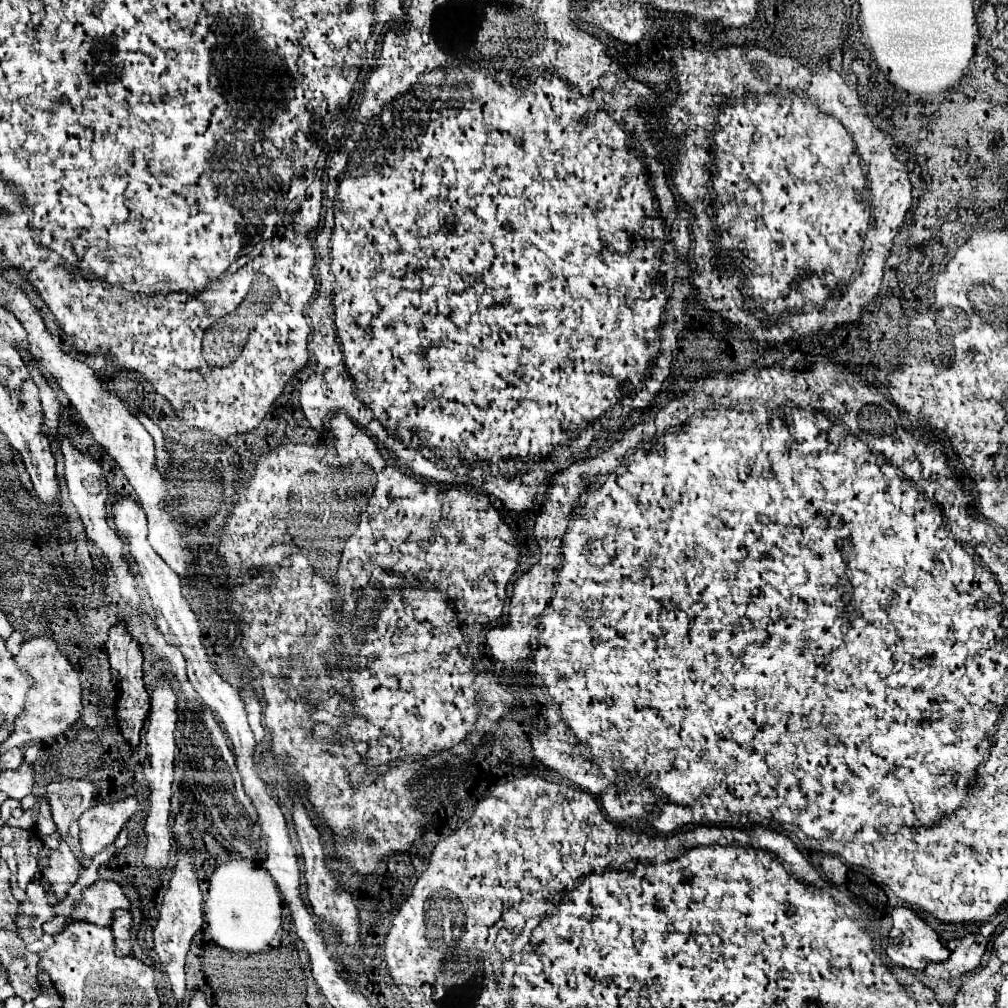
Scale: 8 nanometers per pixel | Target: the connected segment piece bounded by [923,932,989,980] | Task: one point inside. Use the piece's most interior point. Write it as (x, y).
(966, 953)

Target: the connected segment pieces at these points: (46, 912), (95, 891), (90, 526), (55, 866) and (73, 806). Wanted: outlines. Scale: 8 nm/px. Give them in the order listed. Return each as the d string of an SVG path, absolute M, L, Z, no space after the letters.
M31 882L27 886L27 900L21 902L19 916L15 920L17 926L21 928L19 938L25 944L38 940L43 934L39 926L51 918L53 918L53 906L49 902L49 894L45 886L41 886L39 882Z
M99 880L83 892L83 900L71 914L73 920L93 920L93 924L111 924L117 908L131 908L125 888L115 880Z
M59 440L59 448L65 456L65 480L67 480L67 486L69 486L69 498L71 502L75 504L85 528L87 528L87 536L101 548L101 552L109 558L111 562L111 568L113 568L113 574L115 578L119 580L119 586L121 586L121 596L129 600L131 606L139 608L141 604L141 596L135 588L135 578L131 574L131 568L127 566L125 562L125 552L123 550L117 550L117 532L115 528L109 524L109 516L107 516L107 502L109 502L109 484L107 480L103 478L101 474L101 466L97 460L93 458L85 458L79 450L73 448L71 442L67 440Z
M61 842L61 848L51 850L43 878L51 884L51 892L57 896L57 900L63 900L67 898L69 888L77 882L81 870L83 866L77 860L77 856L71 852L69 844Z
M61 780L47 786L47 800L61 836L67 836L71 822L77 822L79 816L97 802L93 790L93 782L87 780Z

